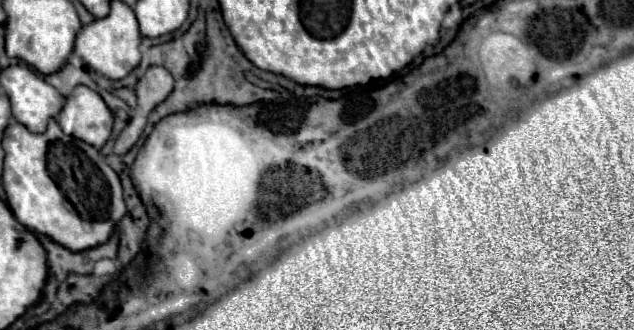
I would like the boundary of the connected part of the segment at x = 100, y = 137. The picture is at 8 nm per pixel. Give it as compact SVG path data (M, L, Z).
M78 85L56 117L66 135L74 135L94 147L102 147L112 133L112 113L96 91Z

